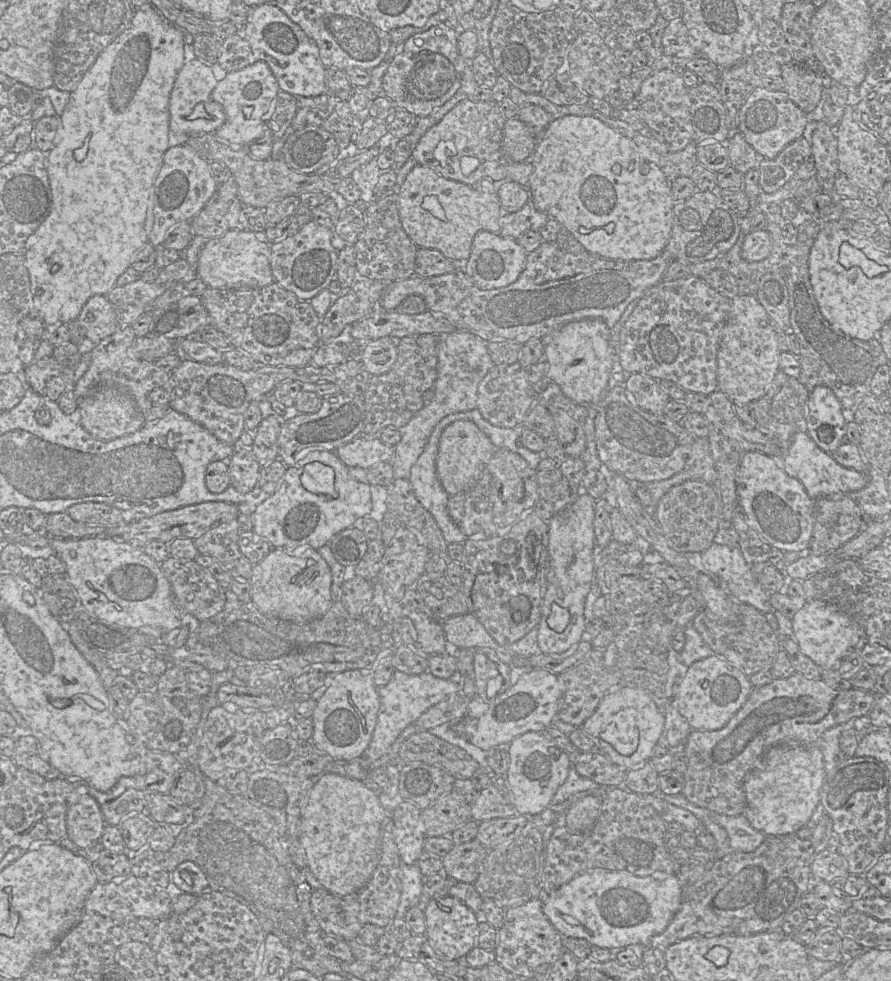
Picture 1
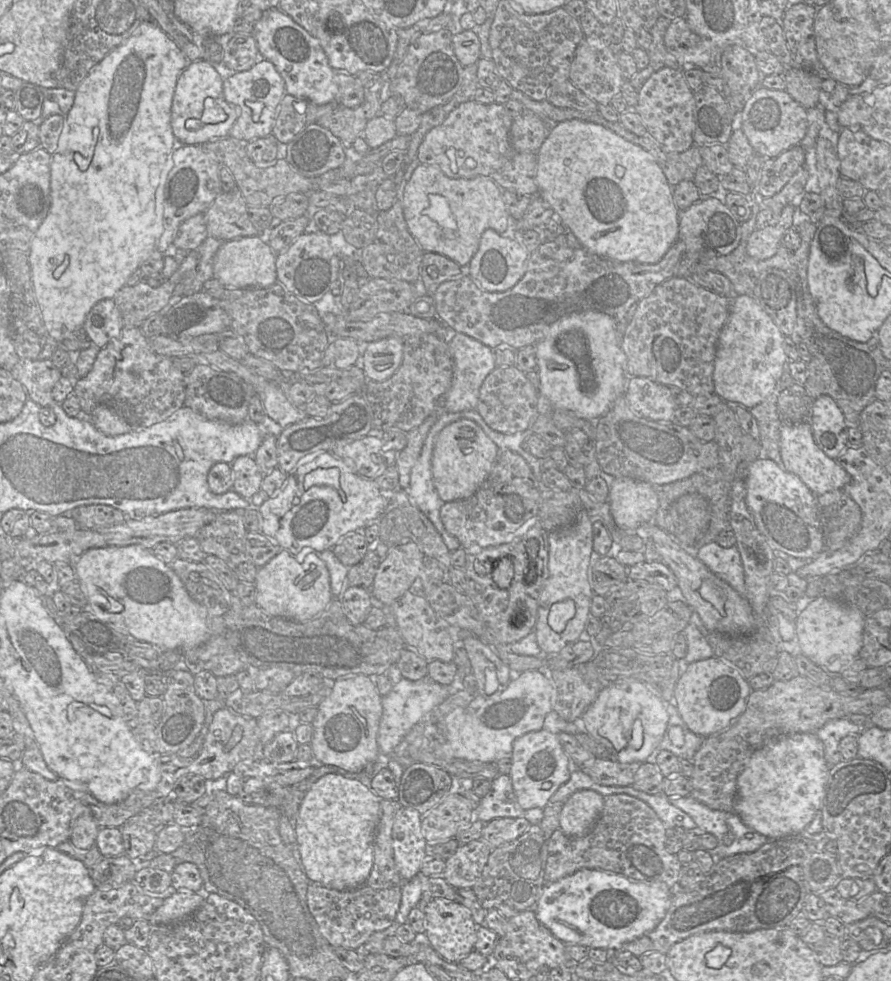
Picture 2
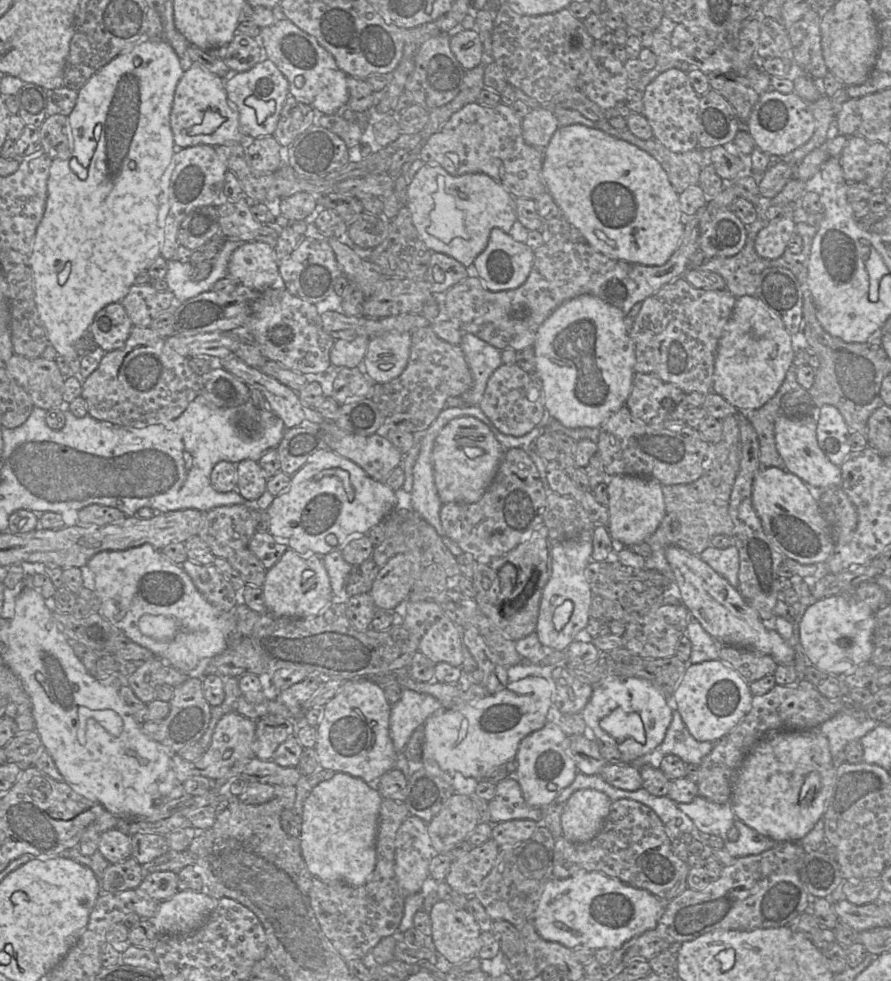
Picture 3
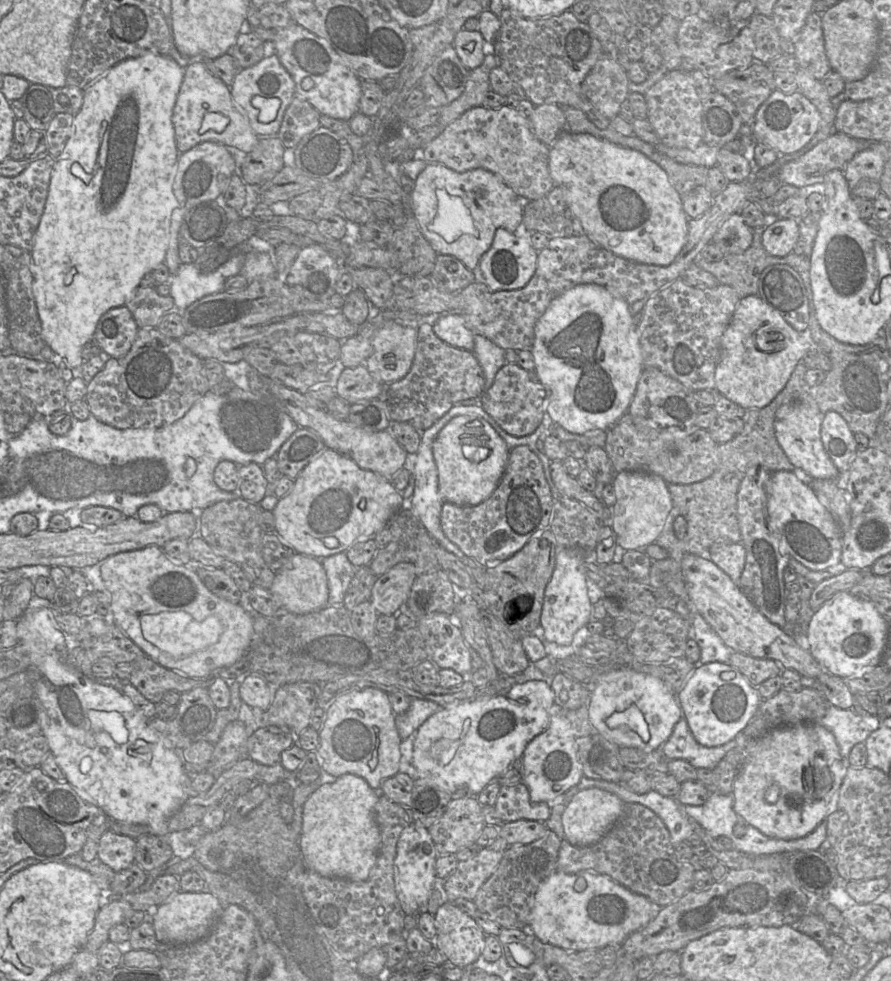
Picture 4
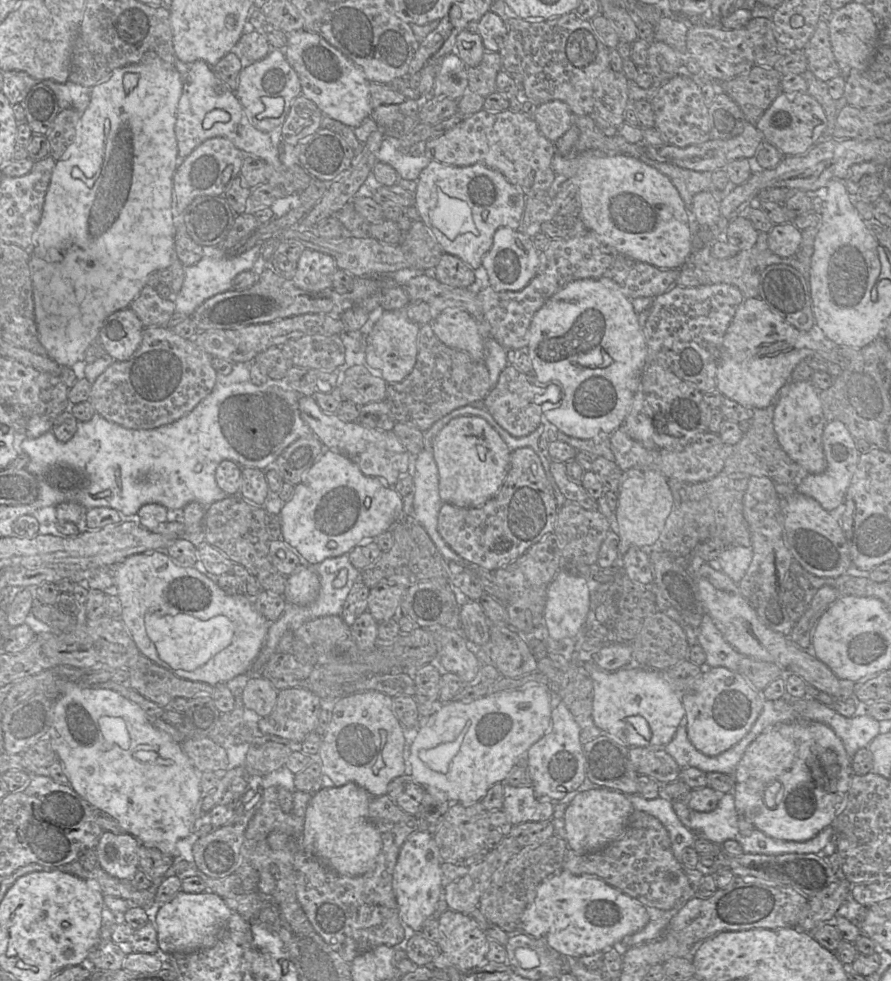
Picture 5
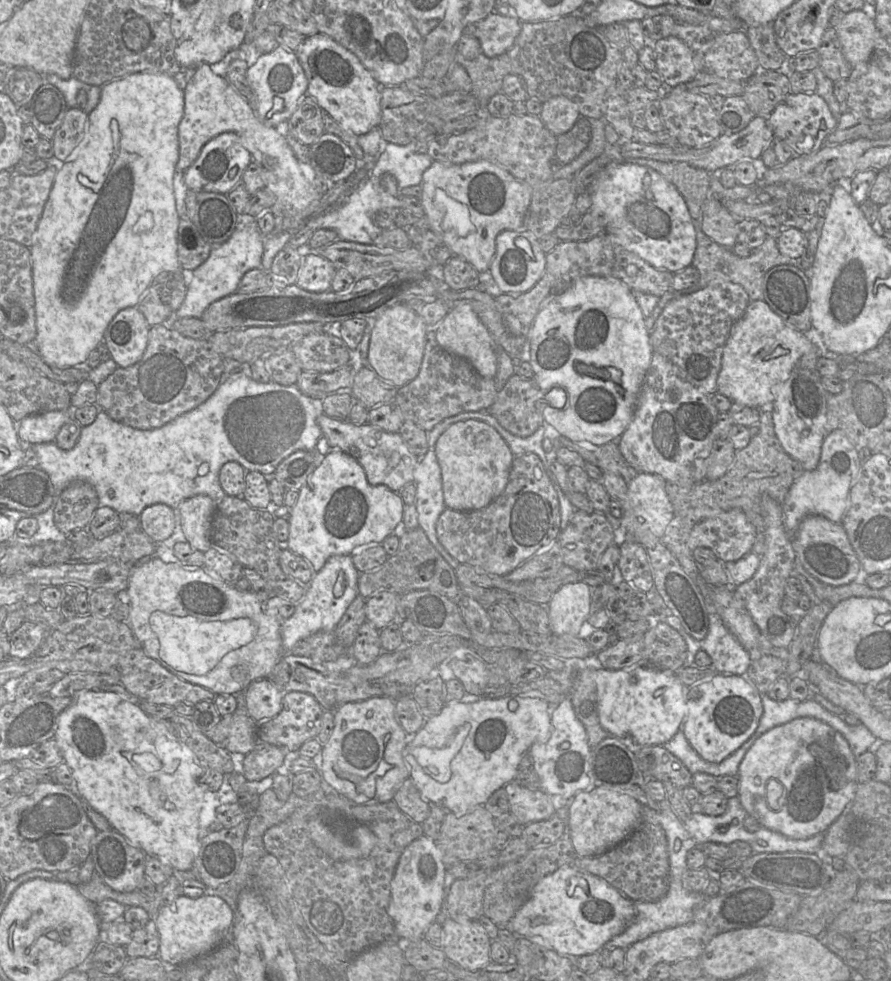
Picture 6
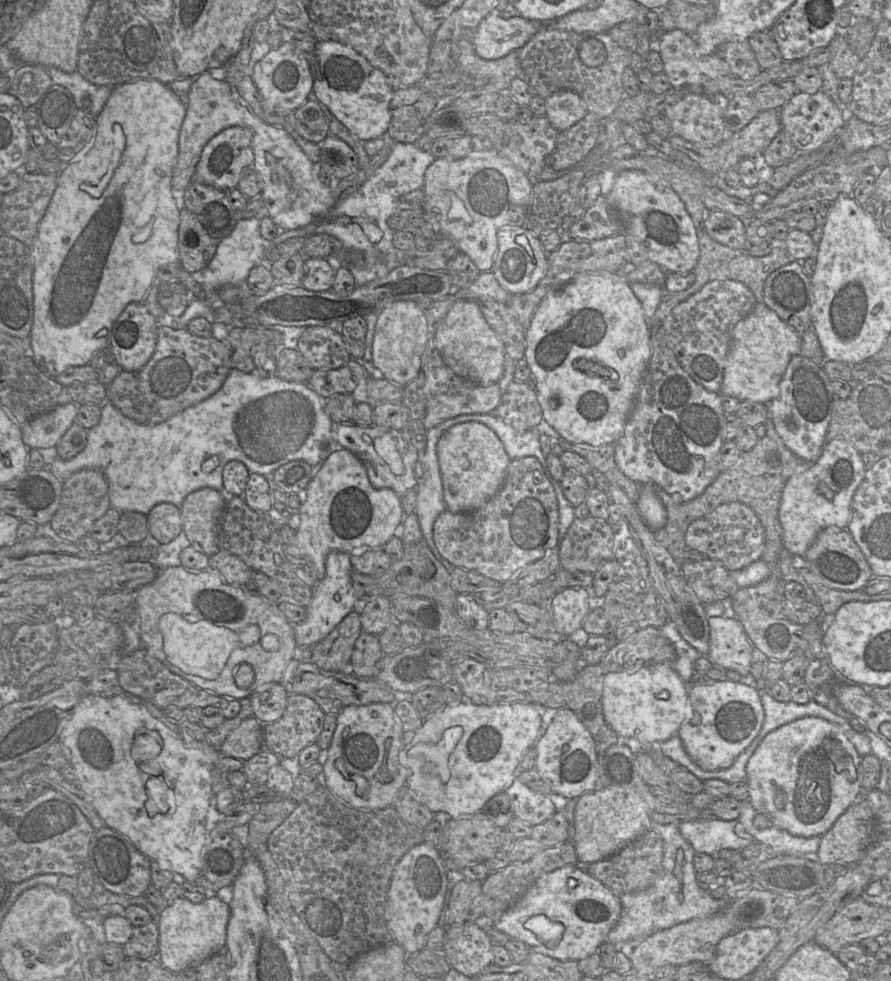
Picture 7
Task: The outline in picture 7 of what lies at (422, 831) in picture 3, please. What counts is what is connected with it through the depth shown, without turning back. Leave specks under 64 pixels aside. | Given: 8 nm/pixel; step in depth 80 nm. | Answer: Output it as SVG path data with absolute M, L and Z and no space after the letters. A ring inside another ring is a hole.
M424 841L412 847L397 863L388 890L385 919L393 942L403 947L406 954L416 953L426 947L429 932L438 925L447 890L446 867L432 844Z

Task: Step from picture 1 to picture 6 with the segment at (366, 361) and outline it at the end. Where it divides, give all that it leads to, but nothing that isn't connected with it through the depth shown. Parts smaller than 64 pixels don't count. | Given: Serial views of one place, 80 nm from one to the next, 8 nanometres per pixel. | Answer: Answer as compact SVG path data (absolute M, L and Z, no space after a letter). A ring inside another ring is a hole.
M396 304L385 310L372 329L368 348L368 361L385 381L400 388L411 382L419 373L429 328L423 319L405 304Z

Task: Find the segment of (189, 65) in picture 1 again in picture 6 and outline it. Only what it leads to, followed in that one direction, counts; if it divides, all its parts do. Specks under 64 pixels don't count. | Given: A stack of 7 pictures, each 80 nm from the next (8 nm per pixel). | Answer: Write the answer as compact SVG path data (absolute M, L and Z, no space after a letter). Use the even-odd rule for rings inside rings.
M208 64L195 67L183 93L184 113L178 125L179 159L176 171L184 172L189 168L209 140L224 132L234 132L252 155L252 160L261 168L264 187L282 203L284 216L297 213L321 197L301 173L299 162L285 137L274 127L263 124L252 105L234 90L225 77L214 74Z

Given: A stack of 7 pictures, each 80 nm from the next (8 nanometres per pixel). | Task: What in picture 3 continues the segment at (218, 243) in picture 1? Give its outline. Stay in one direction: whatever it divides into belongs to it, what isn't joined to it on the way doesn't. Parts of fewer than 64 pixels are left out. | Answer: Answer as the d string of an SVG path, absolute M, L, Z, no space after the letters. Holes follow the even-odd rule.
M260 241L244 242L232 253L227 276L238 285L264 290L280 284L278 262L271 245Z

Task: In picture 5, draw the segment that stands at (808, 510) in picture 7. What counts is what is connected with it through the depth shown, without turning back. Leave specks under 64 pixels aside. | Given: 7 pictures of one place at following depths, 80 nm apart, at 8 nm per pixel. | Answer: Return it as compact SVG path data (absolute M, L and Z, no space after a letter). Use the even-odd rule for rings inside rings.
M838 420L826 423L822 434L822 445L827 462L825 471L821 474L807 474L795 485L795 491L815 499L830 512L844 502L860 453L856 447L856 439L850 434L845 424Z

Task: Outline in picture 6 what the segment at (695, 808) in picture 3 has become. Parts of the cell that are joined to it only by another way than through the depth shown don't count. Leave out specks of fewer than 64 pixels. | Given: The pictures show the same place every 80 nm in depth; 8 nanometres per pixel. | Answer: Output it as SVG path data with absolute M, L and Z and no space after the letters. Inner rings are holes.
M730 797L727 800L726 810L718 816L709 816L704 813L692 813L683 822L684 828L695 840L697 845L706 842L729 845L734 841L741 841L736 833L738 822L743 822L748 813L742 807L739 798Z

